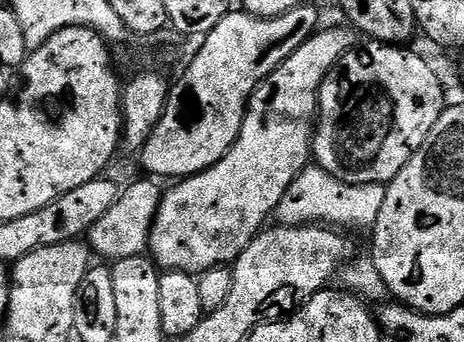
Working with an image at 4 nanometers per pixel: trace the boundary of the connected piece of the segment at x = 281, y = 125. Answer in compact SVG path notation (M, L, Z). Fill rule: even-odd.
M351 28L318 31L302 47L280 64L254 91L248 100L244 126L236 142L221 161L204 173L177 180L172 190L160 198L160 209L152 225L147 252L164 271L182 271L199 275L219 265L228 267L246 251L246 247L269 224L282 195L310 164L312 135L318 112L318 94L326 75L340 61L340 56L353 48Z

